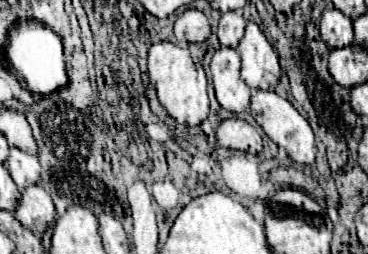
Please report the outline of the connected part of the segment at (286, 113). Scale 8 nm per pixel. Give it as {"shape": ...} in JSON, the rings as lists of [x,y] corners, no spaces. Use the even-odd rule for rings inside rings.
{"shape":[[[252,90],[252,116],[254,120],[262,126],[266,136],[284,148],[288,156],[298,162],[298,164],[312,164],[316,156],[316,142],[314,142],[314,132],[308,124],[306,118],[282,96],[278,96],[274,90]]]}

